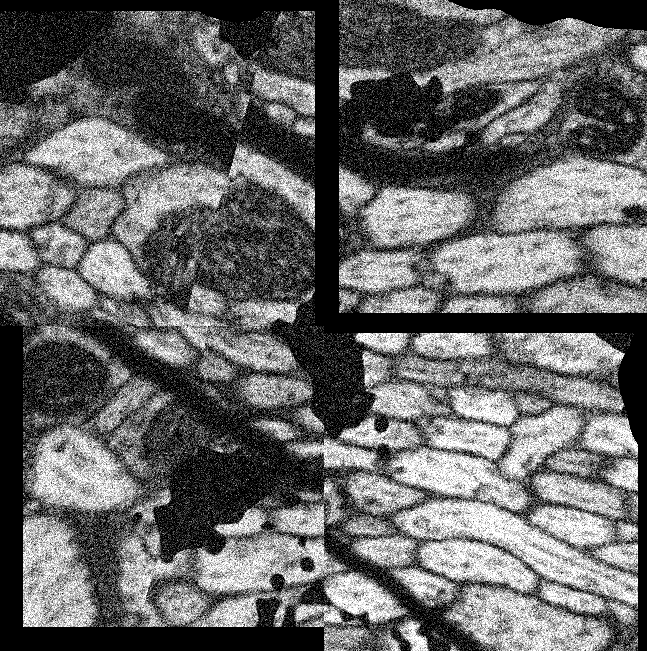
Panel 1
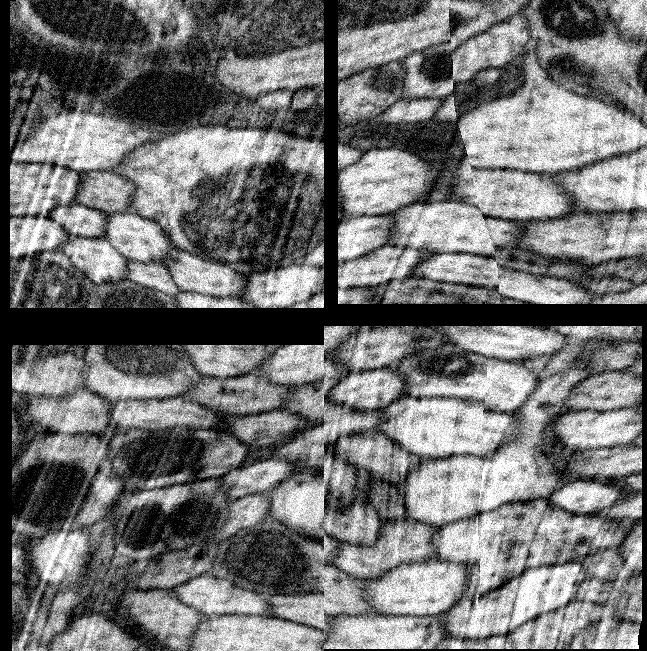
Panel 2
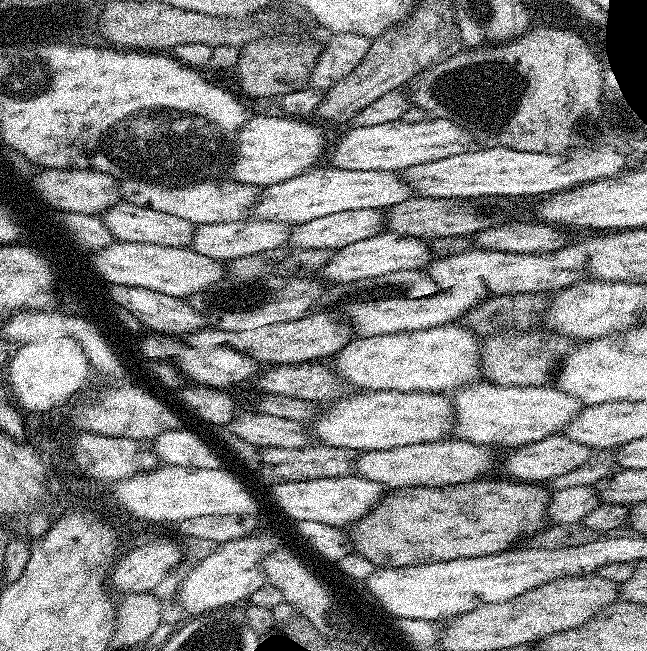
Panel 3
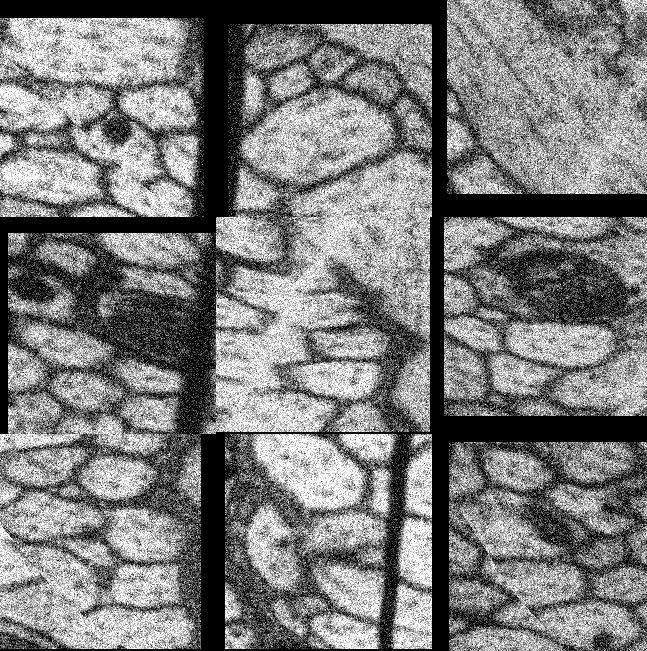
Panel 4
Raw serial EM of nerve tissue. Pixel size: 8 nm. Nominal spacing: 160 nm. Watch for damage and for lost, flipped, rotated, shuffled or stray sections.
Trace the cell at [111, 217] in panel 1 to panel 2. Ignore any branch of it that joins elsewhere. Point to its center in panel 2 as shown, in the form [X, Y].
[107, 191]

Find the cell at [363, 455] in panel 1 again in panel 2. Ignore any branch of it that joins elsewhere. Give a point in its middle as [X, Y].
[320, 447]

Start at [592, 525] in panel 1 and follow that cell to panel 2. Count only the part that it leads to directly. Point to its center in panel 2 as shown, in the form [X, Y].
[582, 430]

